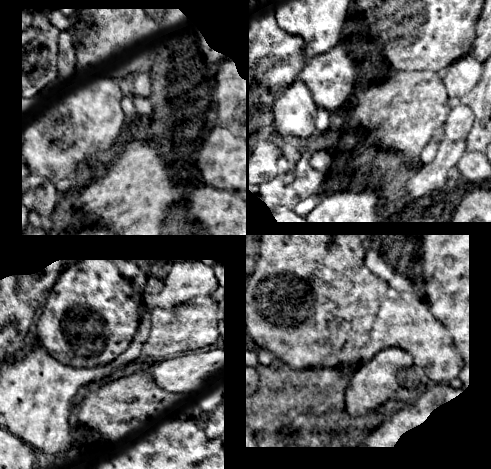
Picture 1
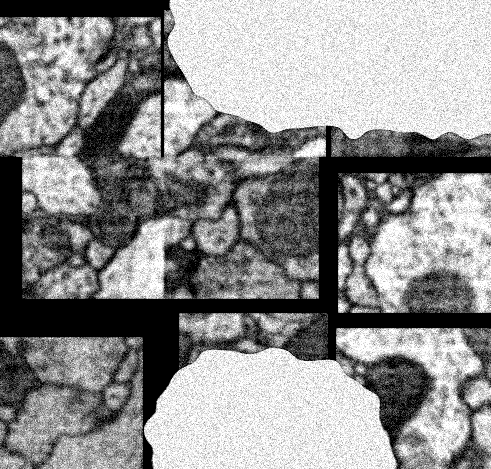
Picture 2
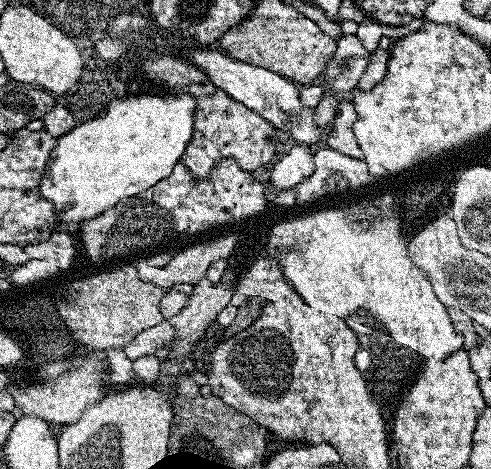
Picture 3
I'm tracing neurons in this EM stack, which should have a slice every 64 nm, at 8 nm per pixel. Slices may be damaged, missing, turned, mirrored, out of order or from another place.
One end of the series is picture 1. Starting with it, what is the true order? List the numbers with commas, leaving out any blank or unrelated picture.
1, 3, 2

